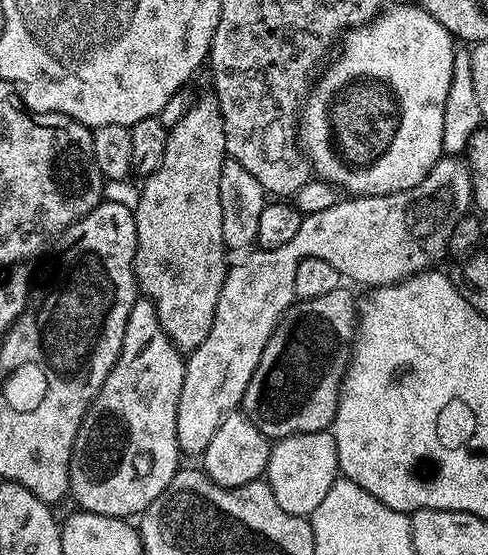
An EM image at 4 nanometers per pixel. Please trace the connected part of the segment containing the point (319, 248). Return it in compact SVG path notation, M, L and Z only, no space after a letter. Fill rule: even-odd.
M448 154L432 167L430 174L426 178L422 178L422 182L418 182L418 186L414 186L405 192L395 192L394 194L386 194L385 196L357 196L355 198L341 199L330 210L318 210L318 214L304 216L302 226L298 226L298 234L294 234L294 238L290 238L290 242L286 242L286 246L278 246L274 250L256 250L248 254L253 254L253 256L246 257L241 264L233 263L228 269L228 277L224 280L222 294L218 298L218 306L214 310L214 326L210 326L210 334L206 334L206 342L202 342L202 346L198 346L191 352L184 365L182 394L178 398L178 446L181 453L185 457L203 457L206 446L210 446L210 438L214 438L214 430L218 430L218 426L231 412L237 411L240 408L242 398L246 394L246 386L250 386L250 378L258 366L258 358L262 358L262 350L266 350L266 344L270 342L274 330L280 325L280 320L283 318L285 312L292 307L296 300L296 295L294 294L294 270L298 270L298 266L303 260L307 259L308 256L312 256L321 259L322 262L330 262L330 266L334 266L334 270L338 270L341 277L348 279L349 276L356 284L368 284L367 287L369 289L384 288L387 284L399 284L400 281L408 280L411 276L418 276L421 272L427 272L440 266L440 263L444 260L444 255L446 257L449 255L452 247L452 235L458 226L458 222L463 216L469 215L472 207L471 171L463 159Z

